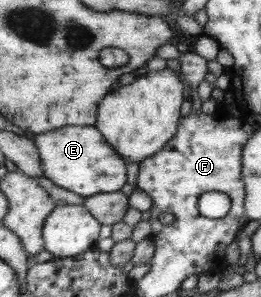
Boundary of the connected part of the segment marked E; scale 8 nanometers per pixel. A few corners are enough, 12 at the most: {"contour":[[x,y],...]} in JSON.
{"contour":[[96,127],[33,141],[42,176],[89,198],[121,191],[125,158]]}

